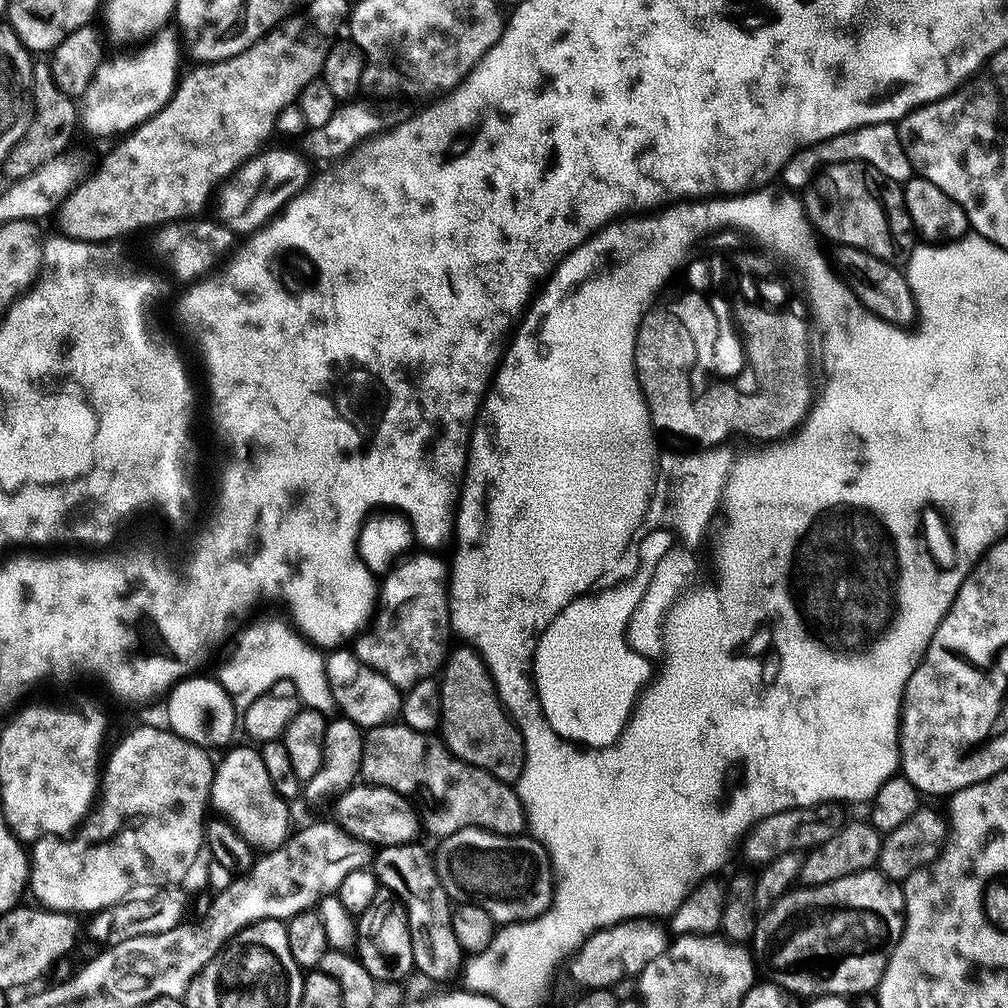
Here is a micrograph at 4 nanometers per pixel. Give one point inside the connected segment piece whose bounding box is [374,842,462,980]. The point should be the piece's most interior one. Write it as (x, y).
(409, 871)

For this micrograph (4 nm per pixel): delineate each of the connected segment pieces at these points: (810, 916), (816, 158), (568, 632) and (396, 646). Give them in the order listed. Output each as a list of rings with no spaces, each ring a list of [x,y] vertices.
[[[879,870],[850,874],[815,886],[796,886],[759,917],[750,950],[762,950],[759,959],[765,962],[765,977],[793,997],[859,998],[879,989],[892,951],[904,933],[905,915],[903,887]]]
[[[891,123],[867,124],[861,128],[852,128],[849,132],[831,136],[829,140],[800,148],[784,163],[779,179],[784,180],[785,189],[803,190],[822,169],[828,168],[831,164],[846,162],[865,165],[871,171],[873,168],[874,171],[881,172],[879,175],[885,180],[903,182],[912,179],[914,175],[910,158],[900,141],[900,129],[895,123]]]
[[[634,586],[620,588],[620,592],[608,592],[608,596],[600,596],[600,600],[584,600],[584,604],[572,604],[552,628],[548,628],[548,636],[544,636],[544,644],[540,644],[540,660],[536,660],[536,694],[540,699],[540,707],[544,716],[550,718],[550,726],[558,730],[567,740],[577,746],[589,748],[608,748],[616,743],[622,730],[628,725],[636,701],[642,695],[642,674],[646,672],[644,660],[636,656],[636,652],[628,652],[628,644],[624,644],[624,620],[628,620],[628,612],[636,608],[638,590]]]
[[[436,554],[420,555],[424,556],[409,555],[401,559],[383,577],[378,592],[378,611],[370,627],[354,640],[356,657],[401,690],[439,673],[450,648],[446,564]]]

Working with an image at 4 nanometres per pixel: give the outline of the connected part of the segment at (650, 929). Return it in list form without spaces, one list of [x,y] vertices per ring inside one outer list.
[[[652,918],[624,920],[621,924],[611,924],[608,928],[599,929],[589,940],[571,953],[567,961],[568,972],[577,984],[577,989],[612,988],[622,978],[639,977],[647,964],[654,962],[670,943],[664,934],[663,923]]]

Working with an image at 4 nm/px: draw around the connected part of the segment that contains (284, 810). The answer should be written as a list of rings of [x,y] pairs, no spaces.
[[[229,747],[223,753],[225,756],[215,765],[212,774],[211,807],[218,808],[221,811],[219,813],[229,824],[236,827],[238,834],[242,834],[242,838],[252,845],[253,849],[279,848],[290,835],[289,805],[272,789],[272,783],[266,774],[266,766],[259,751],[255,747],[252,747],[253,749],[236,747]]]

